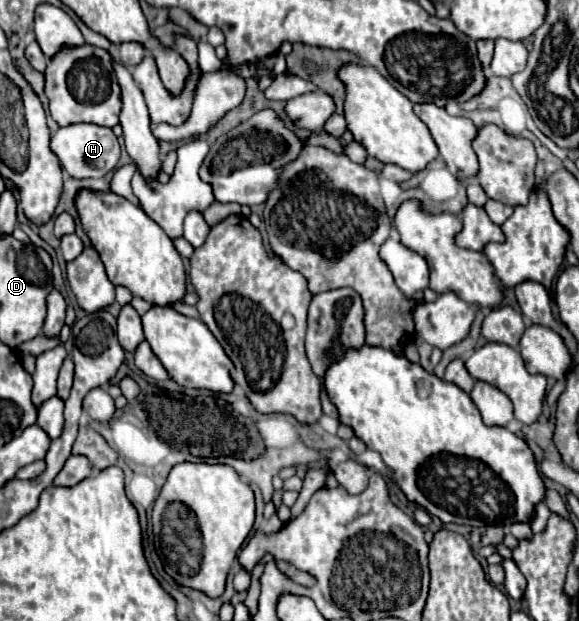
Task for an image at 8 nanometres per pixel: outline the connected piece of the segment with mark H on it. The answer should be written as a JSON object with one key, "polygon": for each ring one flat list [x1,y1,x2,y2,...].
{"polygon":[[71,124,59,128,51,138,51,150,59,158,61,166,75,178,101,178,113,170,119,162,119,140,111,128,101,128,95,124]]}

